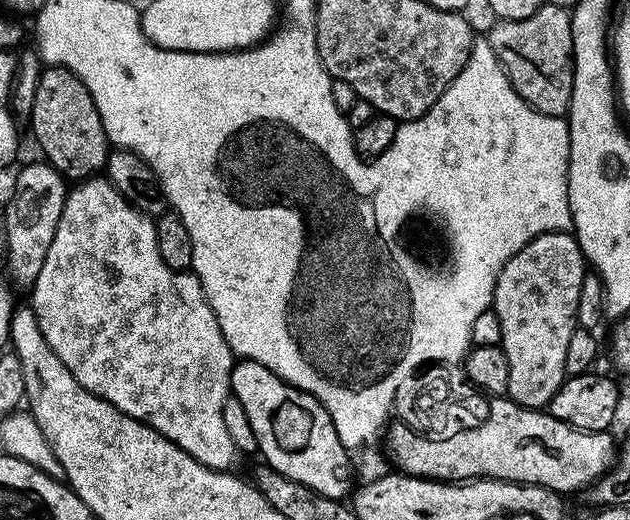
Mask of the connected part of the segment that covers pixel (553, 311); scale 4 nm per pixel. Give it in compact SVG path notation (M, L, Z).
M558 230L539 234L534 240L527 242L517 254L506 260L502 272L498 272L490 308L498 316L498 324L502 324L500 346L506 352L506 364L510 364L507 397L520 406L547 407L554 392L558 392L558 388L564 383L566 348L570 344L570 336L578 328L576 313L585 273L584 254L575 237L571 233Z

